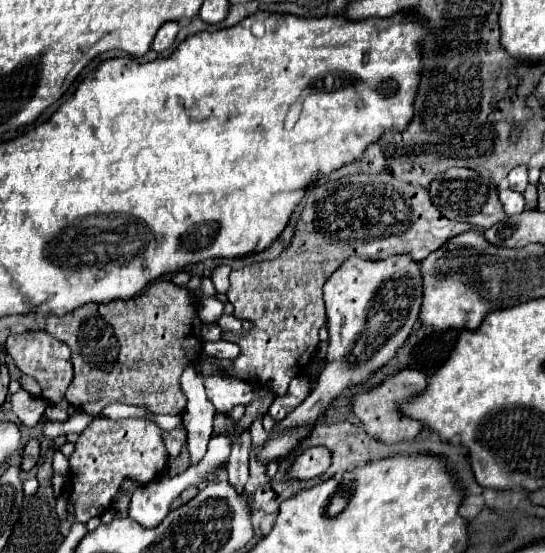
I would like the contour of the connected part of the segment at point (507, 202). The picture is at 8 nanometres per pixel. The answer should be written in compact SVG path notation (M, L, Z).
M504 189L504 191L498 193L498 197L500 197L500 203L502 203L502 207L504 207L504 211L508 215L516 215L516 213L522 213L524 211L526 201L524 201L524 197L520 193L510 191L510 189Z

